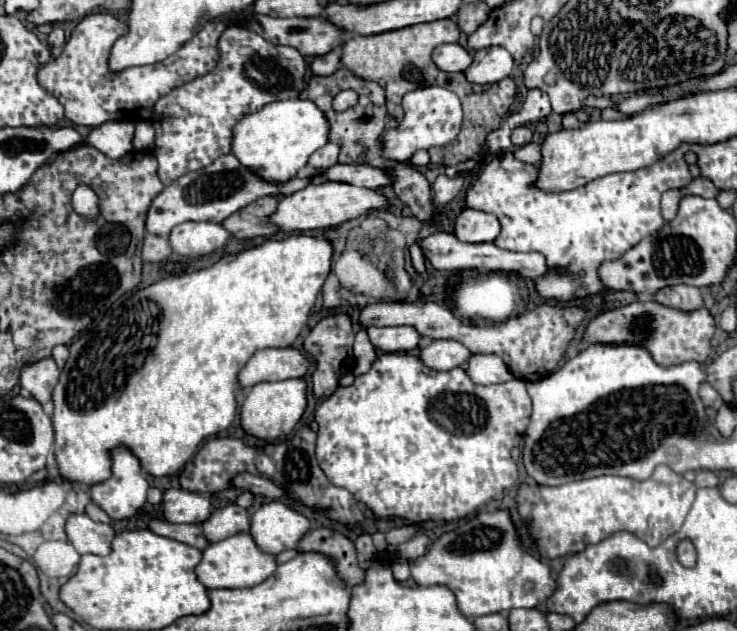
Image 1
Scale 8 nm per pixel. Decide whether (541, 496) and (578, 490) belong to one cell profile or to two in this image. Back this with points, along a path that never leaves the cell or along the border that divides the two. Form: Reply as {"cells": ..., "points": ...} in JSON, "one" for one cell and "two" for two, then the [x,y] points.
{"cells":"one","points":[[562,499]]}

